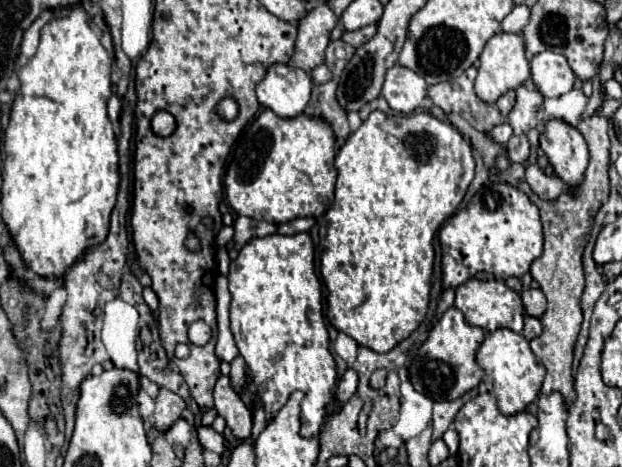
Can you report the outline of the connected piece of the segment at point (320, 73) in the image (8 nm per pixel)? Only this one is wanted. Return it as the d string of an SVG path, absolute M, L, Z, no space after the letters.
M320 64L318 68L314 68L314 72L310 72L310 76L314 78L316 84L324 84L324 82L330 82L334 78L332 72L328 70L328 66L324 66L324 64Z

